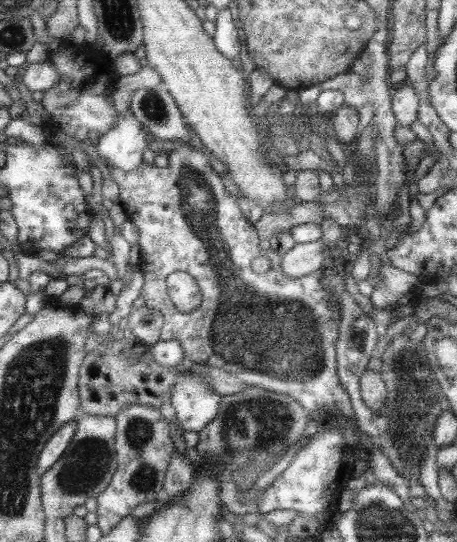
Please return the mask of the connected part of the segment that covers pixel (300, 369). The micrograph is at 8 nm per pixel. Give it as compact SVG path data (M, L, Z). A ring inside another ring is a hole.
M180 143L175 150L170 151L167 155L167 161L165 167L156 167L153 164L147 164L146 162L140 162L136 168L125 172L119 170L117 167L108 165L106 163L111 180L118 186L118 200L122 203L124 209L124 214L130 221L136 225L136 231L138 231L138 244L135 247L136 252L142 254L142 261L144 261L144 267L140 267L140 273L143 277L143 284L141 290L139 291L139 297L144 301L144 306L157 311L162 317L162 327L160 329L160 340L170 340L174 339L178 341L178 344L183 349L183 359L181 360L180 366L191 367L191 365L204 365L219 367L224 371L230 373L246 383L248 387L262 388L266 391L271 391L274 393L280 393L282 395L287 395L297 401L300 407L304 409L307 415L311 411L316 411L316 409L330 409L335 414L340 414L349 424L349 427L358 434L360 431L357 429L356 417L352 411L352 406L350 406L350 400L348 400L348 394L344 391L340 382L338 382L338 375L336 374L336 359L334 358L334 346L336 345L336 340L338 339L338 325L340 320L339 312L337 312L336 307L332 304L332 299L330 299L330 290L325 286L322 269L306 275L306 277L292 279L286 277L280 271L279 263L281 257L272 251L263 251L260 249L259 239L255 233L255 230L251 224L246 221L243 217L240 209L236 205L236 197L232 197L230 193L226 192L223 185L223 177L220 177L218 173L214 172L210 168L211 153L206 148L197 149L190 144ZM256 257L266 257L270 261L271 269L262 274L256 274L252 272L252 261ZM174 271L180 271L190 275L194 278L196 282L196 287L198 288L200 296L200 303L198 306L194 307L186 313L178 311L174 304L168 299L167 287L165 286L165 279L174 273Z

